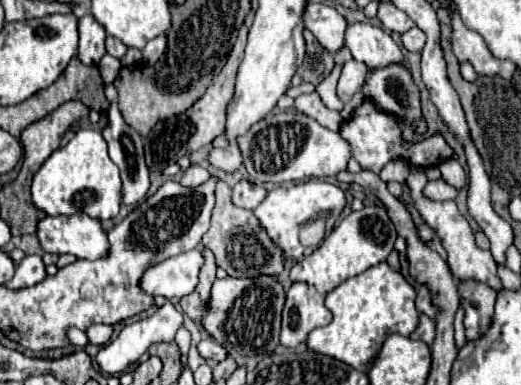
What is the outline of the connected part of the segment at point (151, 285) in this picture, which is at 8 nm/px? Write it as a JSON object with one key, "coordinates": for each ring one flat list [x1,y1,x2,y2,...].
{"coordinates":[[199,248,177,254,145,270,141,278,141,288,151,296,183,298,195,290,201,266,203,266,203,254]]}

